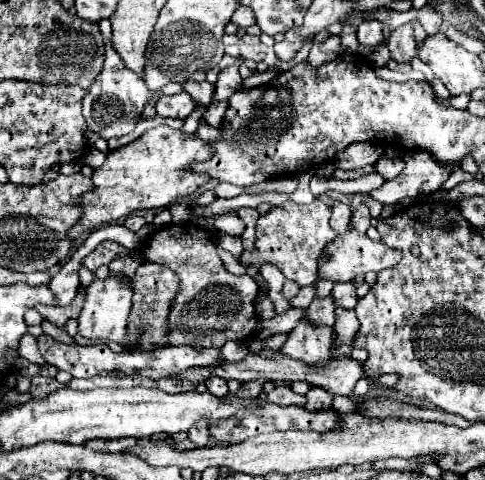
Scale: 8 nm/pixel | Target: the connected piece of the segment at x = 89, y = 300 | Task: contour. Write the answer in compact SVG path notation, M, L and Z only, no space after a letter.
M109 277L105 281L95 279L89 287L87 287L87 297L81 309L81 315L77 319L79 323L79 335L83 337L91 337L95 341L103 339L103 341L115 341L119 345L123 345L127 349L127 317L131 311L131 289L117 281L115 277Z

